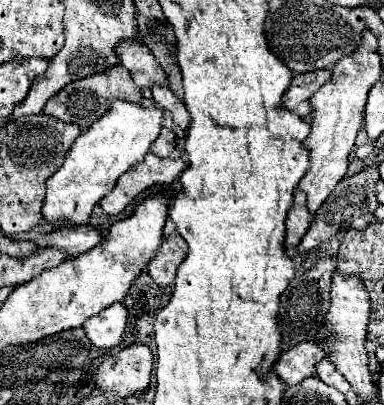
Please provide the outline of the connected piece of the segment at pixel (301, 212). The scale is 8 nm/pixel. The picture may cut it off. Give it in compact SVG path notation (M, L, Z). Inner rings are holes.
M295 191L295 197L293 197L293 207L287 215L287 221L285 221L285 249L291 251L299 245L301 237L305 235L305 231L309 229L311 225L311 215L307 211L307 199L305 199L305 193L303 191Z

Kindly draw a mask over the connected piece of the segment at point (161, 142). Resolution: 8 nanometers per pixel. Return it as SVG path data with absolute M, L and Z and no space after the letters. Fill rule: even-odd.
M161 129L159 137L151 145L151 151L157 157L169 157L175 151L175 133L171 129Z

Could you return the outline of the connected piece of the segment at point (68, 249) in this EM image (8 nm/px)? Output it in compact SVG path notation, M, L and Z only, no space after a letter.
M65 227L45 233L45 239L47 247L63 249L69 257L77 257L79 253L93 249L101 241L101 235L89 227Z

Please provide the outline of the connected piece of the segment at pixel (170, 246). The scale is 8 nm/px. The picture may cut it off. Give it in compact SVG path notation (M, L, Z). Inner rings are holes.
M169 235L165 239L165 243L161 245L157 257L147 267L149 269L149 277L161 287L173 285L175 271L177 271L179 263L185 259L185 255L187 255L185 239L179 237L179 235Z

